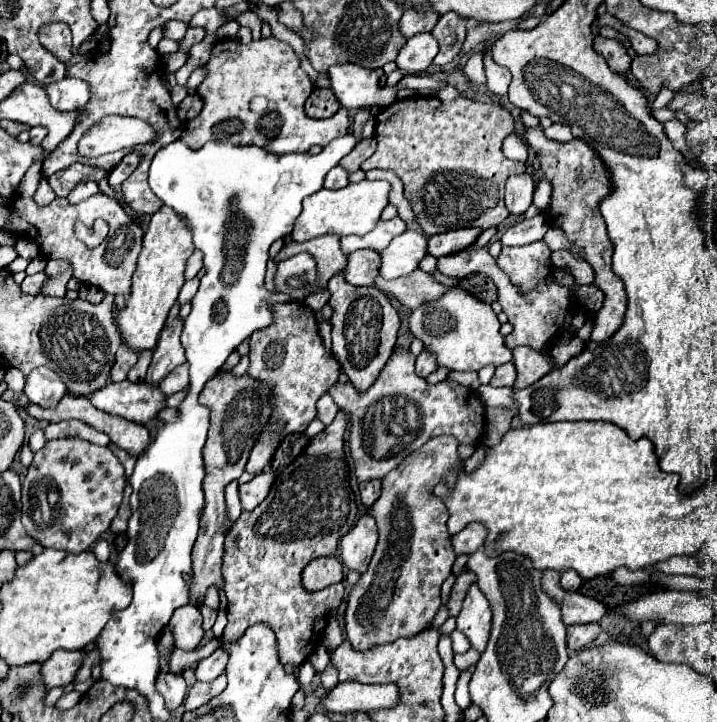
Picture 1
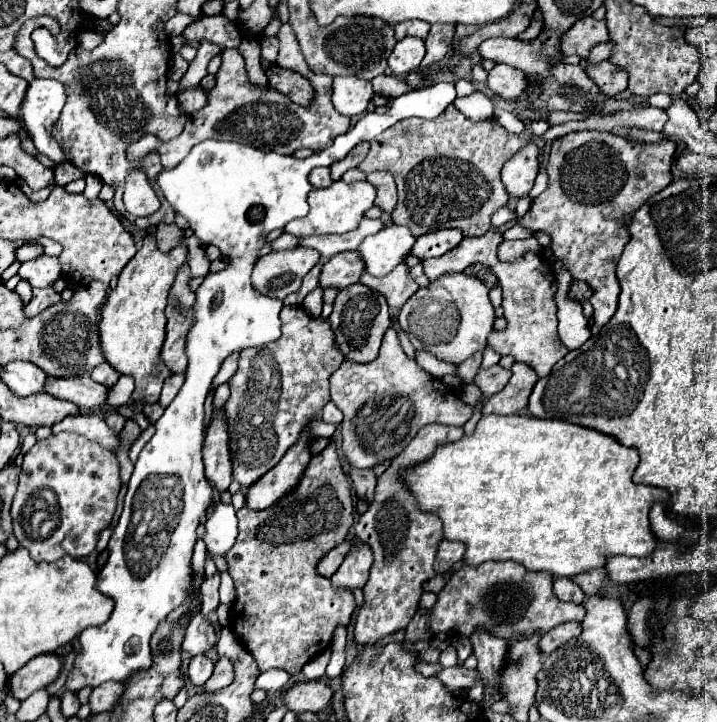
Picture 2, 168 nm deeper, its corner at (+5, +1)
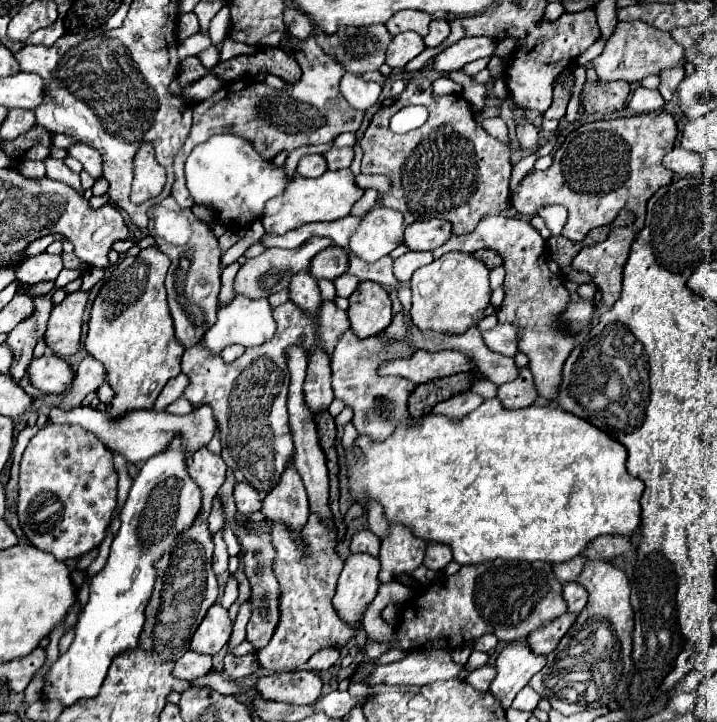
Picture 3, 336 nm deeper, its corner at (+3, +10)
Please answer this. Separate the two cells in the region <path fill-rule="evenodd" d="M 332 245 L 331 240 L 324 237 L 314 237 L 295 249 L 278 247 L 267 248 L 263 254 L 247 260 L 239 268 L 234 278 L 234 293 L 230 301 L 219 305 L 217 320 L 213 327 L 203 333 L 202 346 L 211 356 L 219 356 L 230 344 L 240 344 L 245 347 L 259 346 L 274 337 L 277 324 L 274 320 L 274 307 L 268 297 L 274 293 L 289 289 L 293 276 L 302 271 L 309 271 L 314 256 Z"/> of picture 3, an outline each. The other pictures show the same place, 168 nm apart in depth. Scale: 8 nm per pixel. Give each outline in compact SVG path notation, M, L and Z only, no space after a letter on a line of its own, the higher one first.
M314 237L295 249L267 248L263 254L247 260L239 268L234 278L234 293L241 293L243 296L250 297L250 299L260 299L285 289L288 290L293 276L302 271L309 271L314 256L317 256L318 252L322 252L330 245L332 245L331 240L324 237Z
M235 293L230 301L219 305L217 320L213 327L203 333L202 346L211 356L219 356L230 344L240 344L245 347L259 346L274 337L277 331L277 324L274 320L274 307L268 301L268 297L250 299L241 293Z

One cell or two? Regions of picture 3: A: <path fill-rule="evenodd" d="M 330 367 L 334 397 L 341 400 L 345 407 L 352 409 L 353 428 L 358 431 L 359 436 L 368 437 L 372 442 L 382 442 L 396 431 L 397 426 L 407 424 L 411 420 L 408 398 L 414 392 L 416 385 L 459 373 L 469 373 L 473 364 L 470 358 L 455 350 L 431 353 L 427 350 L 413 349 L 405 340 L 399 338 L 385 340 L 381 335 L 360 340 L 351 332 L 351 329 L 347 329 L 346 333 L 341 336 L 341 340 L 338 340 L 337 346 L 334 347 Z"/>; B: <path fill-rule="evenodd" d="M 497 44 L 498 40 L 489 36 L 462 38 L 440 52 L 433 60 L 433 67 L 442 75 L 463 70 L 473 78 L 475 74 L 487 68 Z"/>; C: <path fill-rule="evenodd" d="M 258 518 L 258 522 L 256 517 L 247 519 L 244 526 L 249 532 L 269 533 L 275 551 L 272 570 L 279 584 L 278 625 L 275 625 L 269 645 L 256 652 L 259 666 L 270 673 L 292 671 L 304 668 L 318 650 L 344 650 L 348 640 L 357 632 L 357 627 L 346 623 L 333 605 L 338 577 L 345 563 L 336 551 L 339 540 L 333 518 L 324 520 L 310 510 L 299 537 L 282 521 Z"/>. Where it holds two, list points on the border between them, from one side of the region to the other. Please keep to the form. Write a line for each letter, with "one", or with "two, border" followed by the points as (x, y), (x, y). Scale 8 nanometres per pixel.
A: two, border (414, 349), (410, 356), (390, 359), (378, 370), (384, 375), (406, 377), (415, 385)
B: two, border (489, 57), (484, 56), (473, 59), (461, 69)
C: one

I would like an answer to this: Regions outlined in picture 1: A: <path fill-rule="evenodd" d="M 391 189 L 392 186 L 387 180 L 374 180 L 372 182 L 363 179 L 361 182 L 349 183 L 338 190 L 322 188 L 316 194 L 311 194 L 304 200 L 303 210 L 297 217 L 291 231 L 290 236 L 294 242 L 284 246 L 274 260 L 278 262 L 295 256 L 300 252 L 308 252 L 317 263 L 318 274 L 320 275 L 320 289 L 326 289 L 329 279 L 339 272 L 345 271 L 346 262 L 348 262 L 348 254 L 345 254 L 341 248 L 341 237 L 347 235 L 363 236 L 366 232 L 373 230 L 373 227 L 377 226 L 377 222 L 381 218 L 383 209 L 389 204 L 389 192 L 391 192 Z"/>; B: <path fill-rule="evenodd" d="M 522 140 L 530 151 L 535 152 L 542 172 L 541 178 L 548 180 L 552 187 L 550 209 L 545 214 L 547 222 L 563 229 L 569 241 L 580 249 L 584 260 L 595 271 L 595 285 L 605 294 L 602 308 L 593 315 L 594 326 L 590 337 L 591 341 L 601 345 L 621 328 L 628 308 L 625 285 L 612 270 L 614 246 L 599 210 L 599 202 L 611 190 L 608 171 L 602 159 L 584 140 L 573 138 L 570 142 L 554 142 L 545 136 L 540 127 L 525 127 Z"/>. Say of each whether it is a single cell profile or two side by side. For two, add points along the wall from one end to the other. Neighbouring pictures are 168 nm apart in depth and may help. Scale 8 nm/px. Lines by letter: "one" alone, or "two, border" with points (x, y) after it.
A: two, border (340, 237), (336, 234), (324, 234), (304, 241), (294, 241)
B: one

